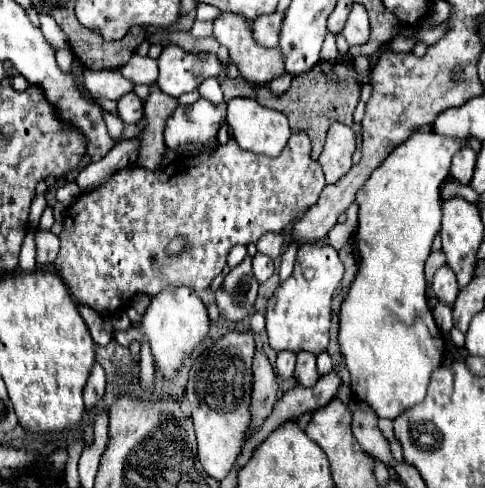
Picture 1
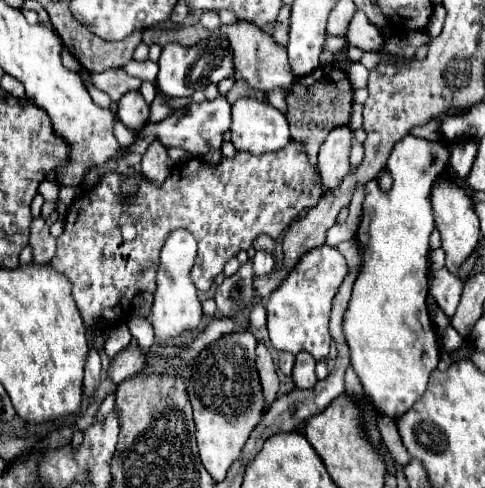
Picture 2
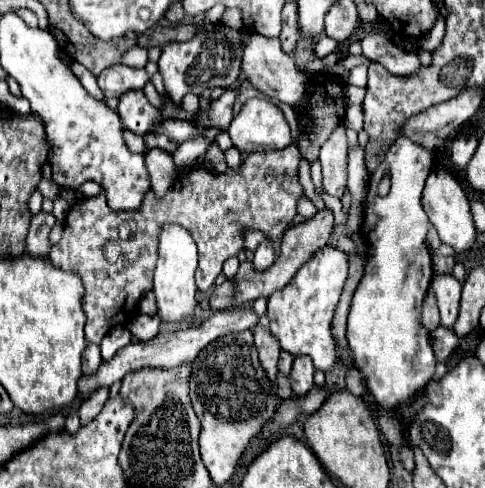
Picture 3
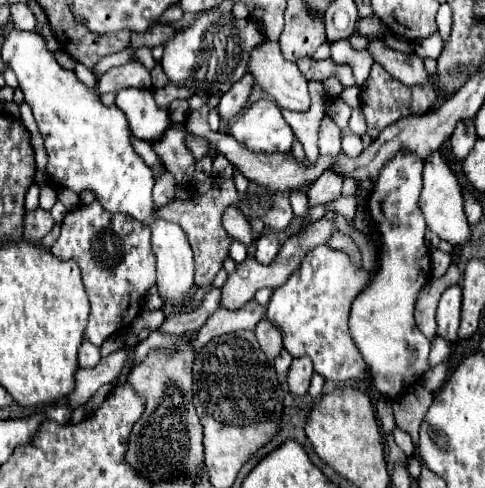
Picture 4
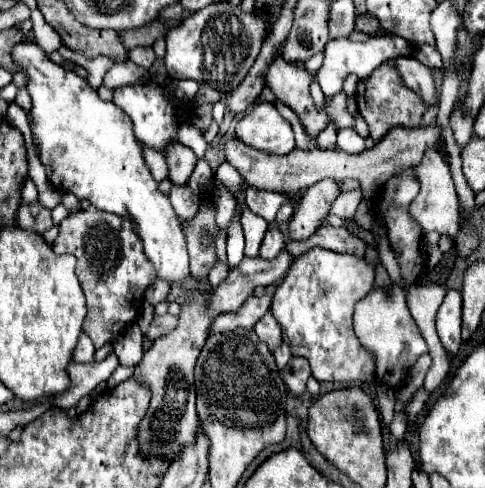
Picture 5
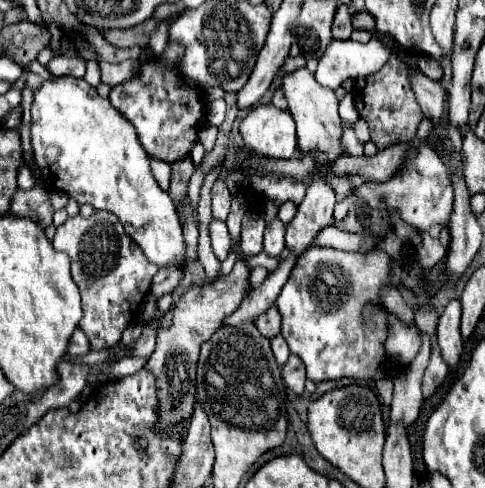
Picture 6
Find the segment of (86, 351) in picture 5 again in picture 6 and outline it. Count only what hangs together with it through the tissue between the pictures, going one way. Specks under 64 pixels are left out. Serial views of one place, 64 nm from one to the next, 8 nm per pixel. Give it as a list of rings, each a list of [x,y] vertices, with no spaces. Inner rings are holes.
[[[76,330],[76,332],[72,334],[72,340],[68,340],[68,342],[70,342],[70,344],[68,344],[68,352],[70,352],[72,356],[78,356],[78,354],[86,354],[86,352],[90,352],[88,338],[84,336],[82,330]]]

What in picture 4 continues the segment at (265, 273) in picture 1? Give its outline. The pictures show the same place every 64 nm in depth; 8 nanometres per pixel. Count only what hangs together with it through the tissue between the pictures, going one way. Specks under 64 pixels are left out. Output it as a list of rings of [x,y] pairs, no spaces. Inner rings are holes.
[[[264,232],[258,240],[258,250],[256,250],[256,260],[262,264],[270,264],[274,256],[280,250],[280,238],[276,232]]]

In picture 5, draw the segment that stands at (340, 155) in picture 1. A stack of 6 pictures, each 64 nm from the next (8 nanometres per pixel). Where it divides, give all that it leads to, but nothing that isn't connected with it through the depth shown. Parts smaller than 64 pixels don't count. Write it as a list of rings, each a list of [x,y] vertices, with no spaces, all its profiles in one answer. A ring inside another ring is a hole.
[[[330,124],[326,130],[320,132],[318,148],[324,148],[324,150],[334,150],[336,148],[336,126]],[[320,180],[308,188],[290,220],[288,232],[290,240],[306,240],[310,238],[318,226],[326,220],[332,200],[340,194],[340,186],[336,180]]]

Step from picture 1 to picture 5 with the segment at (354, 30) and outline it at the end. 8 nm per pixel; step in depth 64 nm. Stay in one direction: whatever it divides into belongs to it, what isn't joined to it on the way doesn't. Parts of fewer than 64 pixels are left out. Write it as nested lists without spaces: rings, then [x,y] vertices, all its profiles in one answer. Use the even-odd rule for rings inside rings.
[[[400,56],[394,62],[396,62],[396,66],[404,78],[404,84],[410,90],[414,90],[416,94],[420,94],[426,108],[438,104],[436,82],[424,64],[420,64],[416,58],[406,58],[406,56]]]

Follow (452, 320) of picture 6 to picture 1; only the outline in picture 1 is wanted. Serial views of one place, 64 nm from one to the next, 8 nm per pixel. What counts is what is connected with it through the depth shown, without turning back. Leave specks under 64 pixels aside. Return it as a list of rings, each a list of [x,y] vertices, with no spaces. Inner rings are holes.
[[[442,266],[436,270],[434,280],[432,280],[432,290],[440,302],[448,304],[450,308],[454,306],[454,300],[456,300],[460,289],[454,272],[448,266]]]

